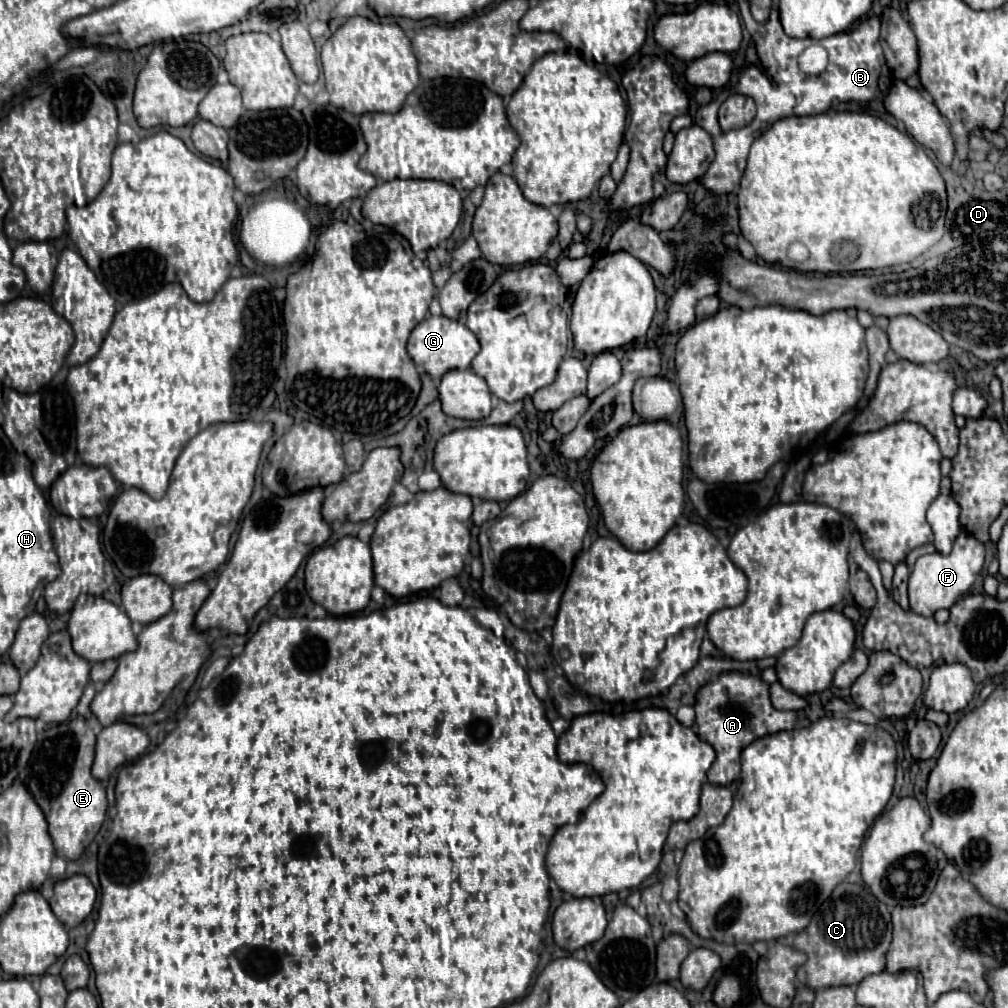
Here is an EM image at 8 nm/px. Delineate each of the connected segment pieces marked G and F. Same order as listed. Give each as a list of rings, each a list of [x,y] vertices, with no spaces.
[[[426,316],[408,338],[408,354],[416,366],[424,368],[432,378],[444,376],[448,370],[466,370],[470,368],[472,358],[480,352],[480,344],[476,336],[458,320],[450,320],[446,316]]]
[[[962,532],[950,554],[942,556],[940,552],[920,556],[916,564],[912,566],[912,572],[908,576],[908,598],[910,598],[910,610],[920,616],[934,616],[936,610],[950,608],[962,594],[970,590],[976,576],[980,574],[986,558],[986,548],[980,540],[974,536],[968,536],[968,532]]]

